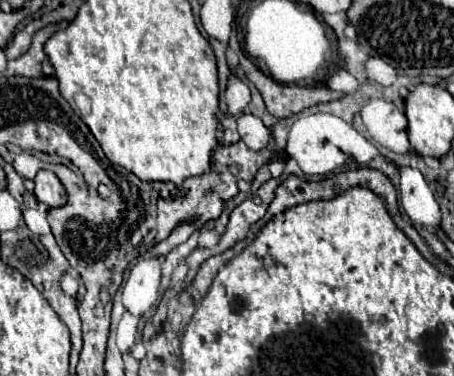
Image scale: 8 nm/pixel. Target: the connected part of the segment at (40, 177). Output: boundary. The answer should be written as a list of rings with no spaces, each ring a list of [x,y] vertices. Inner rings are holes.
[[[39,171],[35,177],[35,197],[49,205],[51,209],[55,207],[63,207],[63,203],[67,203],[67,191],[61,185],[61,181],[57,179],[55,173],[51,171]]]

